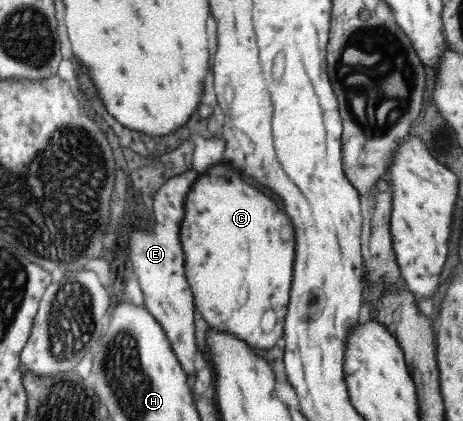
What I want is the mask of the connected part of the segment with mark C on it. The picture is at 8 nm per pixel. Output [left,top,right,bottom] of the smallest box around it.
[180,161,295,349]

